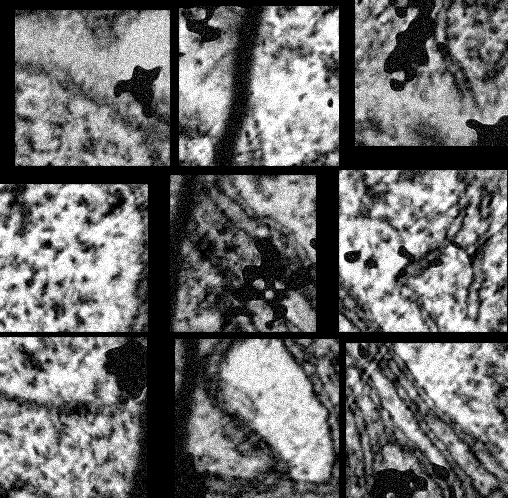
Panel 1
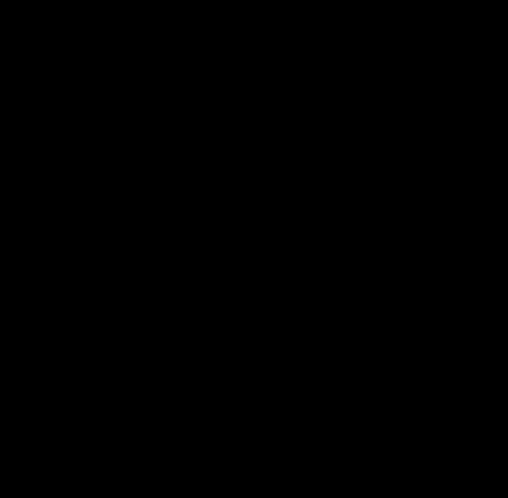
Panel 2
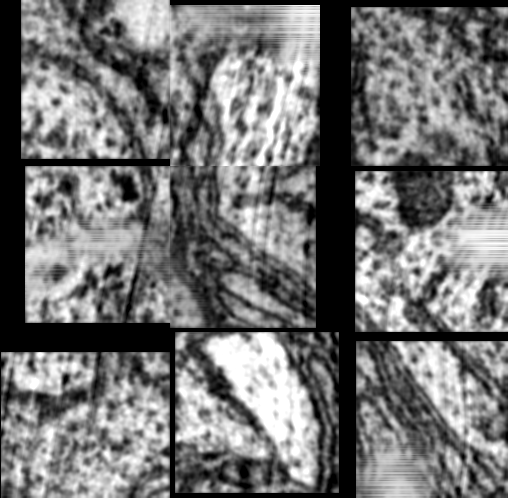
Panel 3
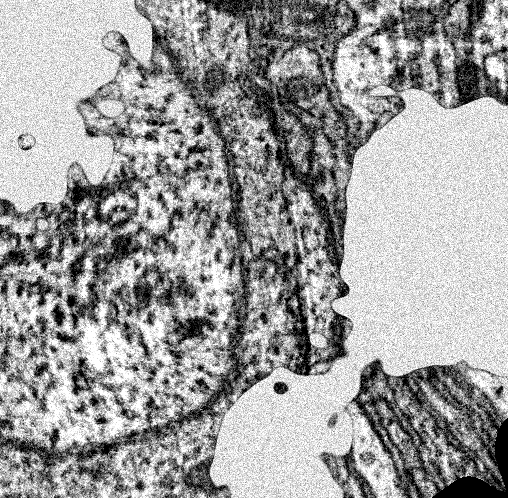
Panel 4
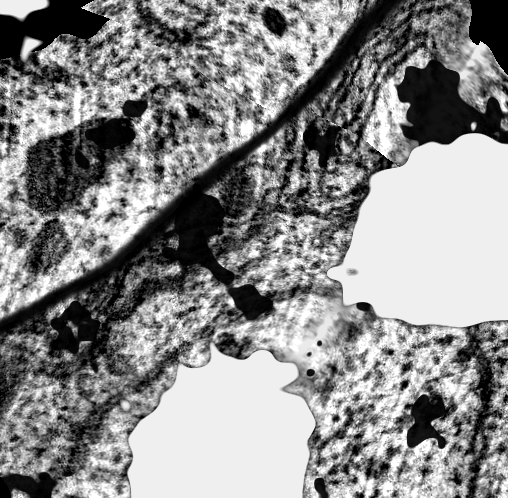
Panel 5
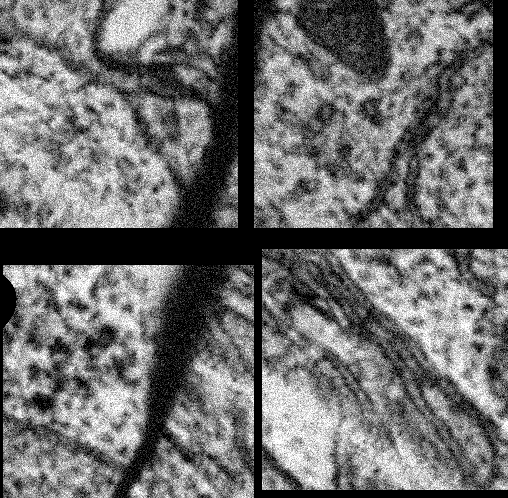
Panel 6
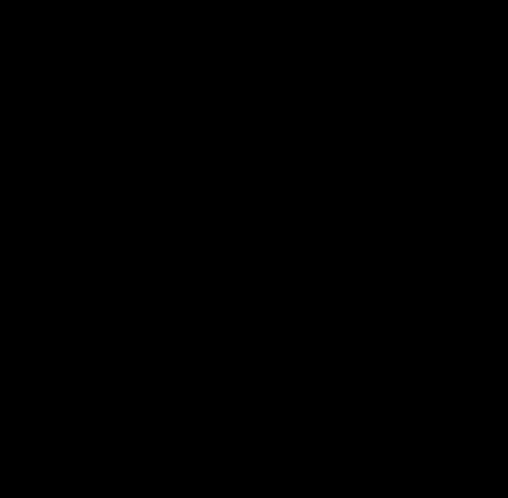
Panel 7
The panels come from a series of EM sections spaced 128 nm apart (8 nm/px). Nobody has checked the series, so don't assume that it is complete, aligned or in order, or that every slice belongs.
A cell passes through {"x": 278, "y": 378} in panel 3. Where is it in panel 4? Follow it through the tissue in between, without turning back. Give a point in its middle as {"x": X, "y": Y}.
{"x": 371, "y": 461}

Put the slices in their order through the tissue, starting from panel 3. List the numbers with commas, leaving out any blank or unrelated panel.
3, 1, 6, 5, 4

